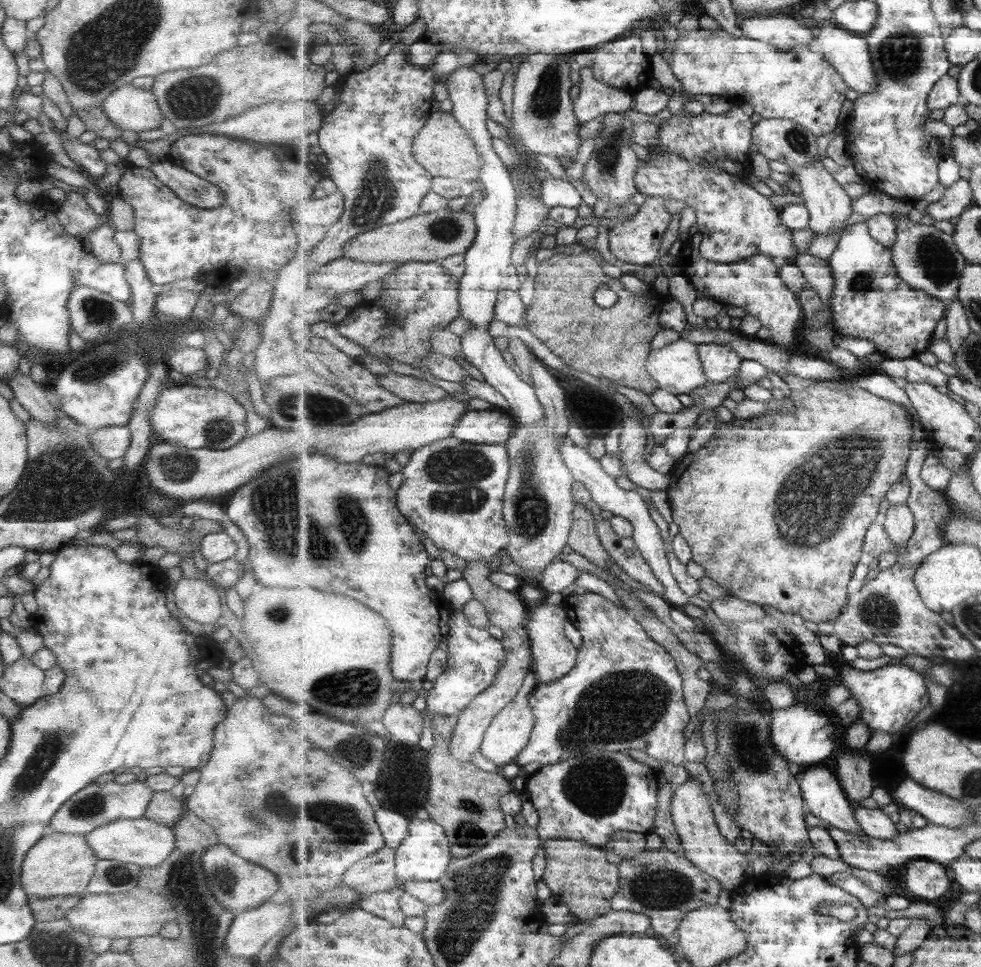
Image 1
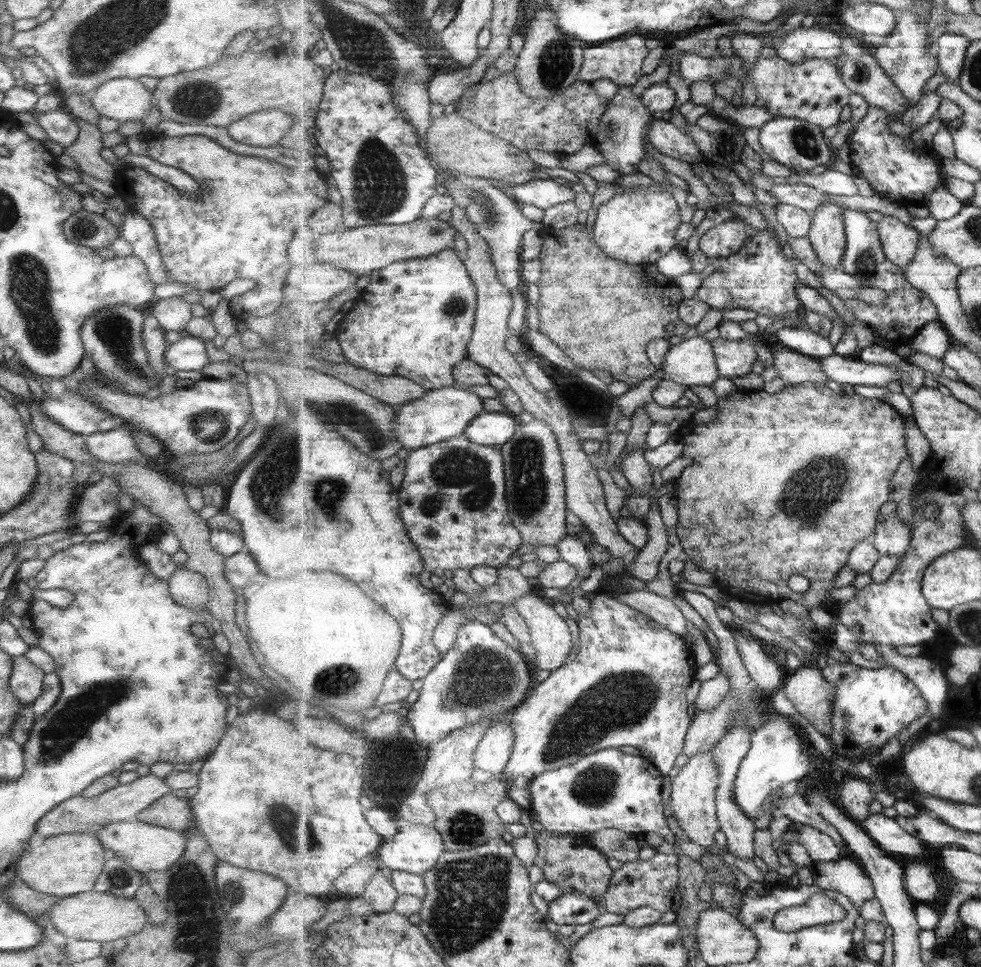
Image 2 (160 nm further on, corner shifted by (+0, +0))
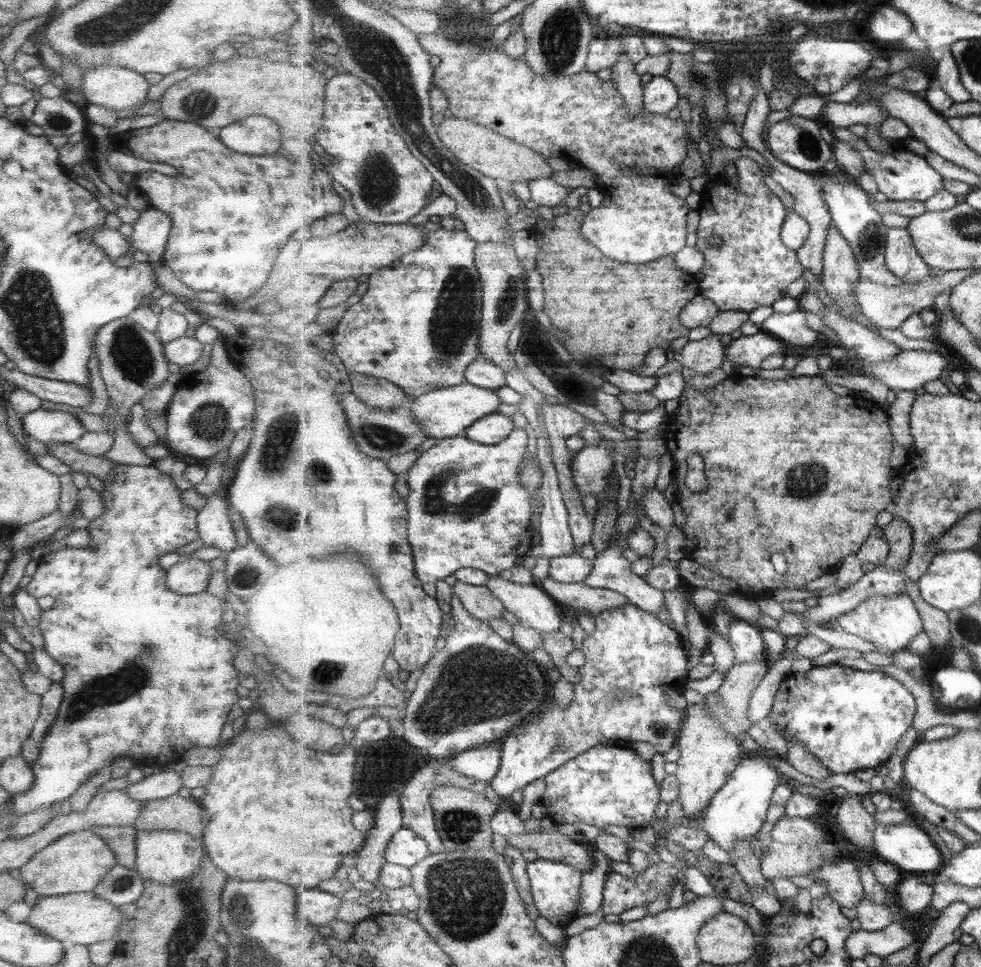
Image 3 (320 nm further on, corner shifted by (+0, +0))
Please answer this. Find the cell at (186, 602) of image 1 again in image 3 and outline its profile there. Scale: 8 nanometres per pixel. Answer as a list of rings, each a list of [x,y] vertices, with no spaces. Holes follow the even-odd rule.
[[[181,557],[166,570],[165,586],[175,594],[203,592],[209,581],[210,564],[191,557]]]

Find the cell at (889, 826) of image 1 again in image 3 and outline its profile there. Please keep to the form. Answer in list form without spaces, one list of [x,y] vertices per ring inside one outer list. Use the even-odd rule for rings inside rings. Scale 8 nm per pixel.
[[[913,821],[898,825],[877,822],[874,841],[878,856],[908,872],[931,872],[945,865],[933,838]]]

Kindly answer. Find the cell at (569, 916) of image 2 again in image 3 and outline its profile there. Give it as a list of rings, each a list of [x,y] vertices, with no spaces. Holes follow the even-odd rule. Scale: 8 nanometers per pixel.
[[[605,858],[599,862],[595,870],[586,872],[582,884],[582,894],[580,894],[580,910],[575,913],[575,917],[593,914],[602,907],[604,901],[604,886],[609,873],[609,862]]]

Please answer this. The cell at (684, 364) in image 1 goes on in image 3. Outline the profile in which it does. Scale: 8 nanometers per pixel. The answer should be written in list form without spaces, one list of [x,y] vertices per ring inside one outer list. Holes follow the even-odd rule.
[[[711,332],[704,339],[688,341],[676,357],[683,363],[684,368],[707,374],[723,366],[725,355],[726,348],[721,342],[721,335]]]

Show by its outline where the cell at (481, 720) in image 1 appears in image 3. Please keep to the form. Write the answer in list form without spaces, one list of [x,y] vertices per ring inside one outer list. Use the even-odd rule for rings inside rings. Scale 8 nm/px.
[[[432,758],[421,762],[420,768],[413,774],[413,777],[406,783],[404,793],[402,794],[402,811],[404,814],[403,826],[415,831],[419,836],[425,839],[430,844],[432,854],[444,853],[447,848],[440,837],[436,827],[435,811],[432,807],[430,794],[437,787],[443,785],[453,785],[461,788],[469,788],[472,779],[464,774],[459,774],[452,767],[450,760],[434,760]]]

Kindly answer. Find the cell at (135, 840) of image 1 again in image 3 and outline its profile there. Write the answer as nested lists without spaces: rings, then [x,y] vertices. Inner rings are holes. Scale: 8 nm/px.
[[[136,830],[134,871],[144,880],[169,886],[200,872],[204,857],[202,841],[178,830]]]

